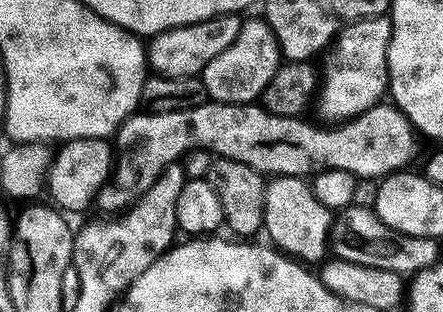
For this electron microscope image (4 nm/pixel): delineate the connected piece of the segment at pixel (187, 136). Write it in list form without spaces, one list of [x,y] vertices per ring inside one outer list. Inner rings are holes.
[[[206,101],[200,103],[198,107],[192,107],[191,109],[179,109],[178,111],[155,111],[152,113],[134,113],[117,128],[115,132],[115,158],[113,161],[113,167],[108,180],[99,189],[97,198],[95,200],[96,210],[101,210],[105,217],[113,217],[118,213],[124,213],[137,202],[143,193],[147,193],[147,189],[151,189],[151,185],[155,185],[157,178],[163,173],[165,167],[170,167],[173,163],[184,160],[185,155],[189,151],[195,150],[196,147],[202,147],[208,151],[212,151],[214,156],[230,159],[231,161],[243,161],[243,165],[251,165],[251,169],[255,169],[260,175],[266,177],[276,177],[279,175],[295,175],[298,177],[309,177],[314,173],[325,170],[326,167],[331,169],[343,169],[347,173],[356,175],[358,179],[372,179],[374,181],[380,181],[385,178],[386,175],[391,175],[395,171],[408,168],[409,163],[413,159],[413,154],[417,151],[417,139],[419,140],[418,132],[415,130],[412,121],[400,109],[389,101],[379,101],[371,109],[367,109],[361,115],[357,115],[354,119],[346,119],[338,122],[336,125],[325,125],[329,127],[320,127],[317,123],[308,123],[308,118],[294,117],[291,115],[276,115],[271,113],[264,105],[258,105],[256,102],[251,103],[219,103],[216,101]]]

